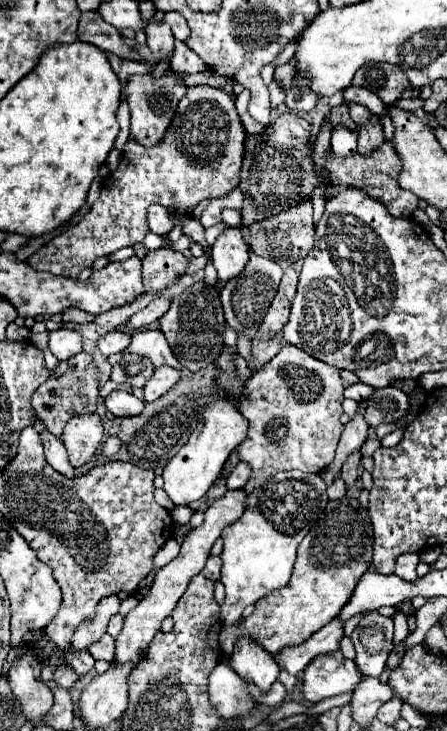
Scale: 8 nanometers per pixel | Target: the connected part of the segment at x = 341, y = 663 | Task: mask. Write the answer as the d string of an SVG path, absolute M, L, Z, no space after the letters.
M341 651L321 655L303 671L303 697L311 703L353 691L361 681L355 661L349 661Z

